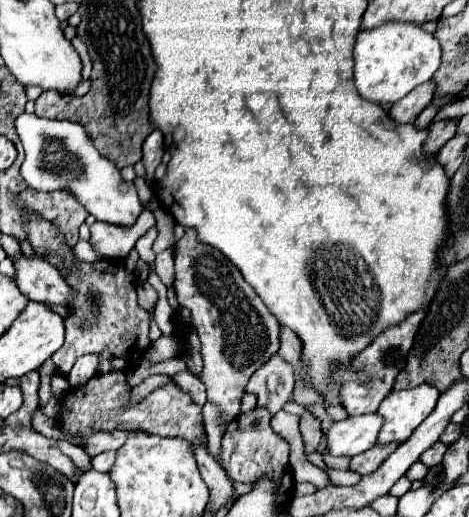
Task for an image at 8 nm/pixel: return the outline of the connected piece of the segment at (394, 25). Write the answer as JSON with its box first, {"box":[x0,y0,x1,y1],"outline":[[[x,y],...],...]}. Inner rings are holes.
{"box":[353,21,441,103],"outline":[[[387,21],[375,29],[359,31],[353,57],[355,85],[361,97],[375,103],[395,103],[435,75],[441,63],[441,45],[417,23]]]}

